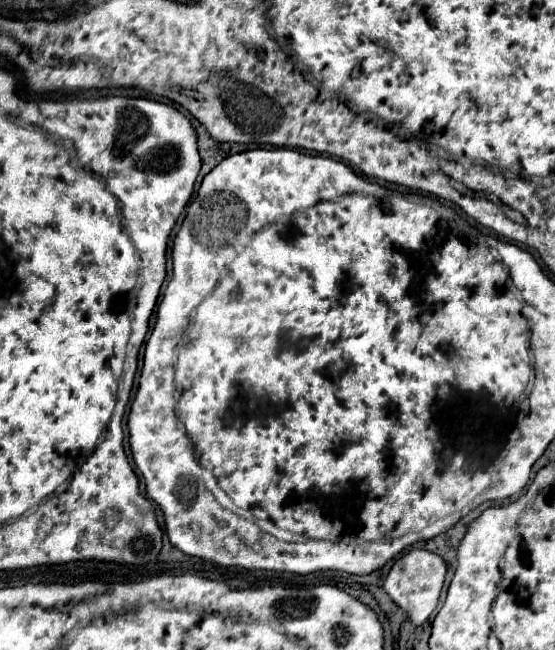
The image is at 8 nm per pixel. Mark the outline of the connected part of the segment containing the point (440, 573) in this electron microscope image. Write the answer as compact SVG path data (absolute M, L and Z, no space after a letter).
M410 549L392 565L384 583L384 591L400 609L406 611L410 623L420 627L428 621L428 617L434 613L438 605L444 577L446 577L446 563L436 553L430 553L426 549Z

